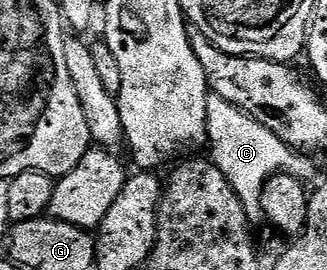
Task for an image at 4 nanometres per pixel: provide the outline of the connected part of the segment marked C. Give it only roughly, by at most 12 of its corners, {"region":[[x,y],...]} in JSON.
{"region":[[209,97],[211,161],[250,216],[272,175],[309,159],[234,104]]}

